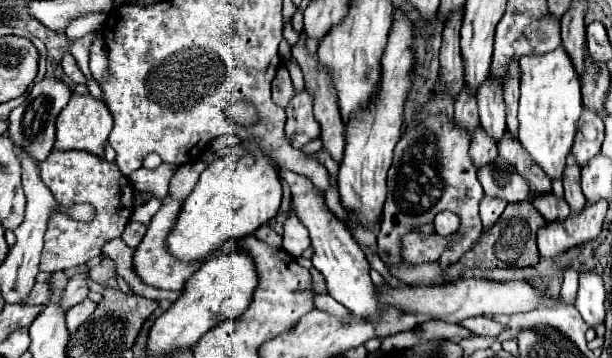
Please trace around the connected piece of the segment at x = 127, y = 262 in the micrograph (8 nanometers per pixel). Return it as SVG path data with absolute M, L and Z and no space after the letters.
M114 239L110 245L106 245L102 249L102 253L106 253L108 257L112 257L118 263L118 275L128 283L128 287L136 295L144 295L144 297L156 299L156 301L168 299L170 303L174 303L176 297L180 295L180 293L174 293L174 291L162 291L162 289L156 289L156 287L142 283L140 277L134 273L134 249L128 247L122 239Z

